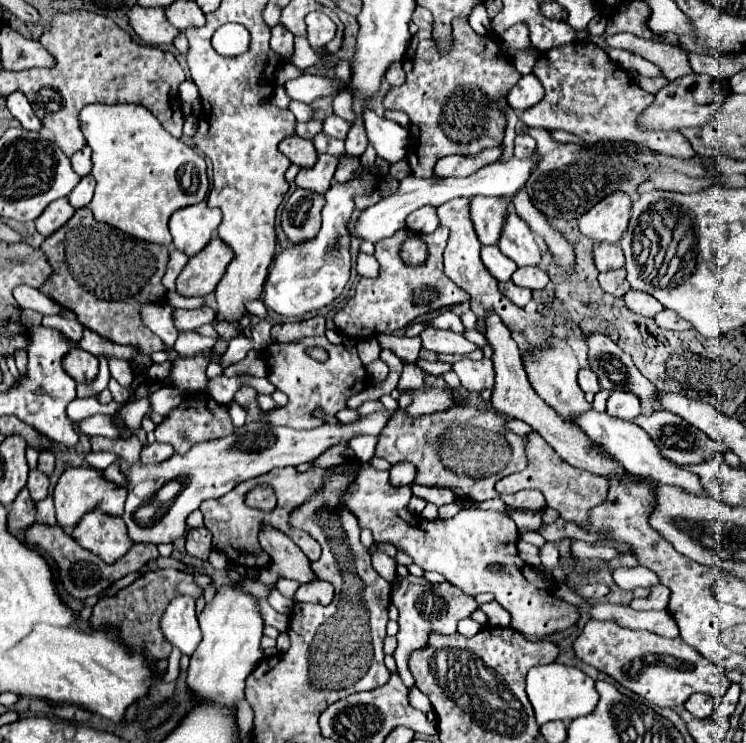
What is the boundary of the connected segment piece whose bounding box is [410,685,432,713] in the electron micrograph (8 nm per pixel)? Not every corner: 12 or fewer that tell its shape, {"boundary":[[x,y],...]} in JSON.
{"boundary":[[414,685],[410,691],[412,707],[426,713],[432,709],[428,697],[416,689]]}

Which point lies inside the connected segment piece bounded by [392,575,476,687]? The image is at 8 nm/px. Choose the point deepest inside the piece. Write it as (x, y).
(424, 608)

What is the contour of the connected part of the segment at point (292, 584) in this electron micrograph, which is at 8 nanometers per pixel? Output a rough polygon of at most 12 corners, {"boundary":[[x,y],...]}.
{"boundary":[[280,579],[276,583],[284,597],[294,599],[294,591],[300,587],[296,581]]}

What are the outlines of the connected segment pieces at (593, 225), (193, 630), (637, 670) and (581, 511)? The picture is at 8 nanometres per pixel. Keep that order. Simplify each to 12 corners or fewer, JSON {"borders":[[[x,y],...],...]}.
{"borders":[[[612,193],[578,219],[594,243],[618,243],[632,201]],[[192,597],[172,599],[160,629],[190,655],[202,639]],[[588,621],[578,659],[658,707],[718,699],[724,669],[680,637]],[[536,431],[528,467],[500,479],[510,495],[538,489],[564,521],[584,525],[608,479],[560,461]]]}

